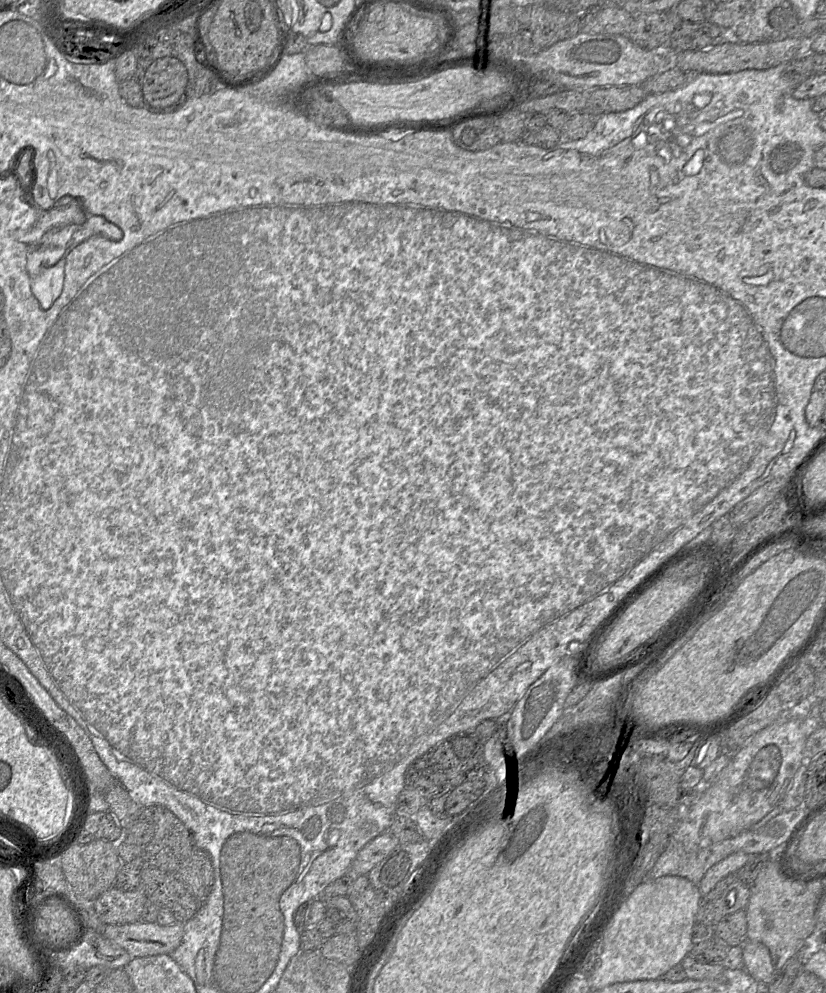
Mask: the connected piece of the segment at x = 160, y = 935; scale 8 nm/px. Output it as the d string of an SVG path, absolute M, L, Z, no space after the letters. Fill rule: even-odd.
M137 921L107 924L102 935L125 949L132 958L171 954L181 943L184 922L172 925Z

